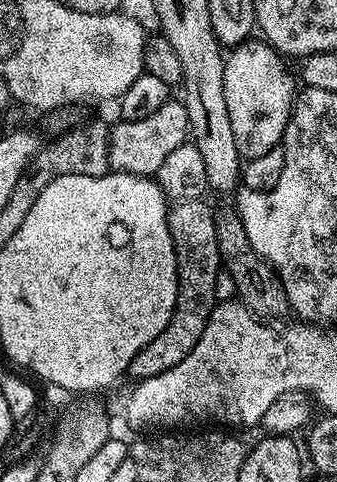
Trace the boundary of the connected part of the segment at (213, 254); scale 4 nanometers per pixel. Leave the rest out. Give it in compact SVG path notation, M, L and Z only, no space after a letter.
M204 199L174 200L170 203L169 229L177 255L177 301L167 326L163 326L160 334L151 338L151 342L131 358L128 375L133 376L134 381L155 378L155 374L163 374L163 370L179 366L179 362L195 350L195 342L203 338L203 330L207 330L207 322L219 303L217 275L222 275L223 265L217 241L217 217L214 209L209 209L205 203Z

